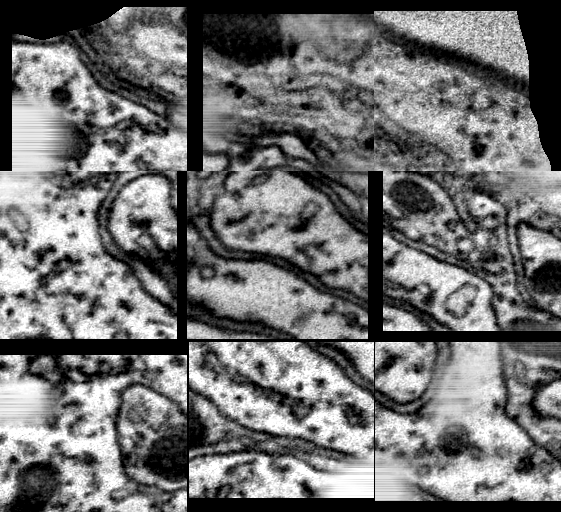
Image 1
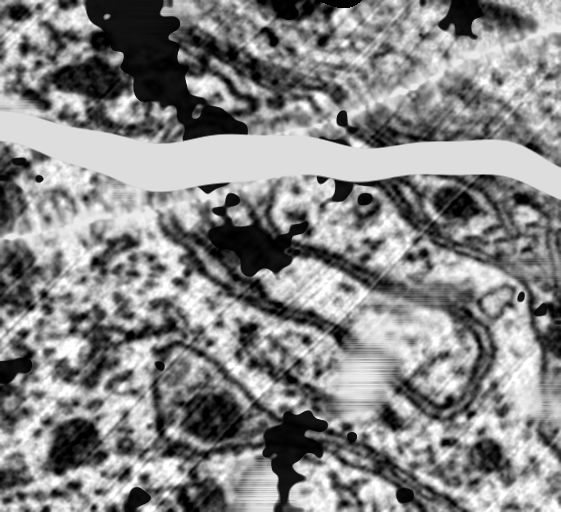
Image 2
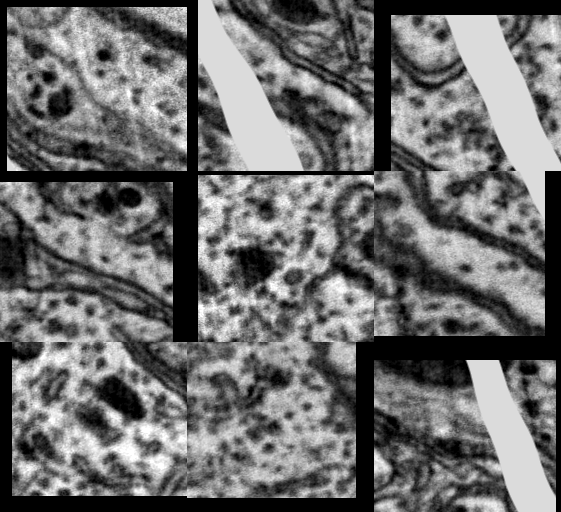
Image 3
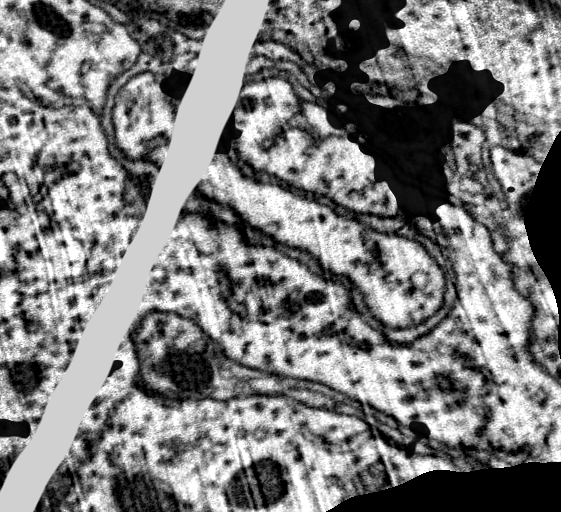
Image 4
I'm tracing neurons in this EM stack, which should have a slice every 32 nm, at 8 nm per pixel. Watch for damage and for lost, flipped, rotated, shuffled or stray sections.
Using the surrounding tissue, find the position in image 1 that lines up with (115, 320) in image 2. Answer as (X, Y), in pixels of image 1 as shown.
(73, 361)

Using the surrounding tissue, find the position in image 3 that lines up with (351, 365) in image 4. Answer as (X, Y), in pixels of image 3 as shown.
(165, 271)

